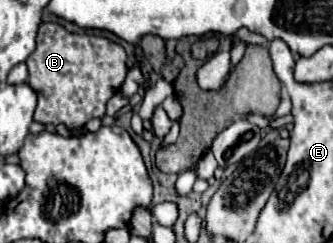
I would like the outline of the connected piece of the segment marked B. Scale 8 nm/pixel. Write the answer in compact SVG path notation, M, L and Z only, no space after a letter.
M43 23L37 31L37 49L27 59L27 85L37 93L33 119L39 123L75 129L105 115L105 103L119 91L127 75L127 53L119 43L97 35L69 33L59 23Z

